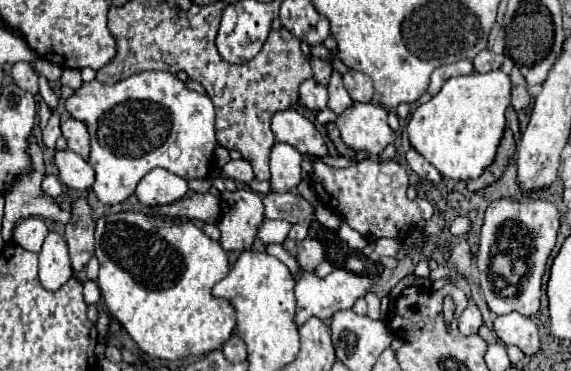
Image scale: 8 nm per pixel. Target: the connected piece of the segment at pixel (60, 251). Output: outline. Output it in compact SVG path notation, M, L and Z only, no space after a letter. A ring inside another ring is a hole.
M49 232L39 252L39 282L45 290L59 290L73 276L67 242L61 234Z

